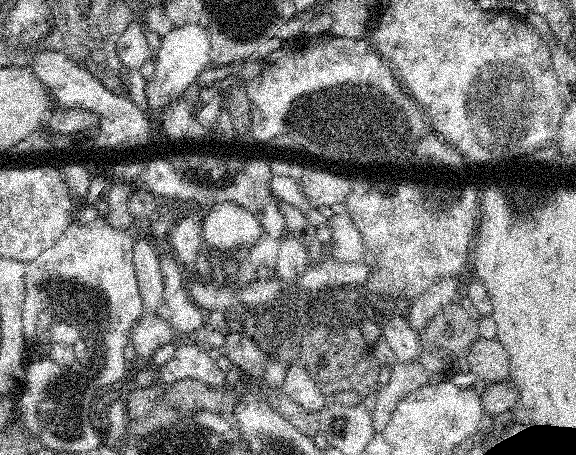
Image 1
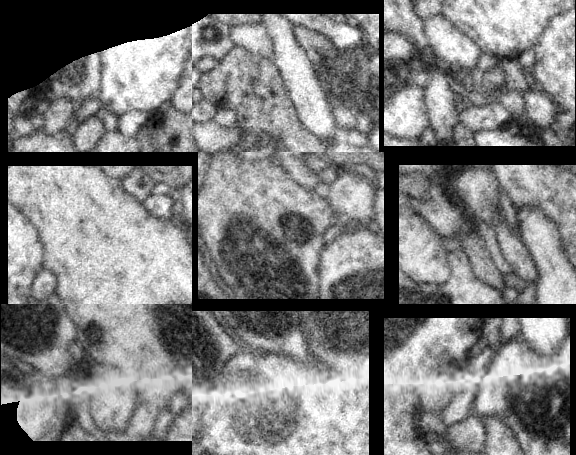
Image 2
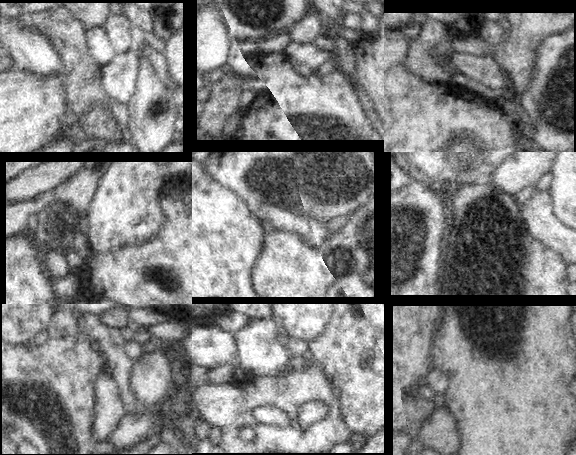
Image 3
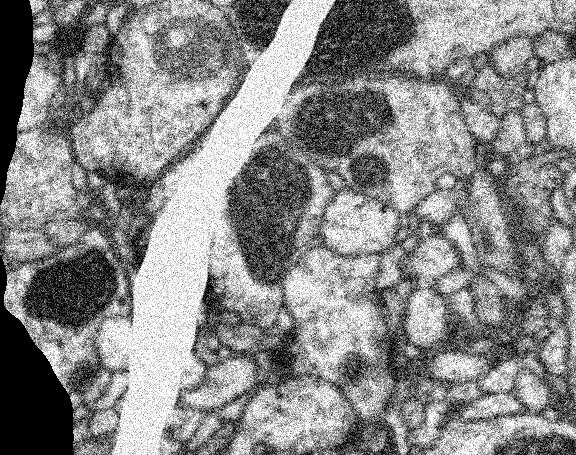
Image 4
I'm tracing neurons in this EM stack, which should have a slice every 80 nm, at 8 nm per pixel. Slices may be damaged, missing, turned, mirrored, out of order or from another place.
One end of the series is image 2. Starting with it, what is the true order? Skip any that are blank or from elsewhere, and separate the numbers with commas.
2, 1, 4, 3

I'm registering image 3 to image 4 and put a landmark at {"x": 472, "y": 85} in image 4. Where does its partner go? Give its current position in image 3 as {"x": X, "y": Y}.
{"x": 417, "y": 396}

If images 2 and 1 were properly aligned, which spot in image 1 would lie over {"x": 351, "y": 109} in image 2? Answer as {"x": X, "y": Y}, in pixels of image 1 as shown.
{"x": 255, "y": 270}

